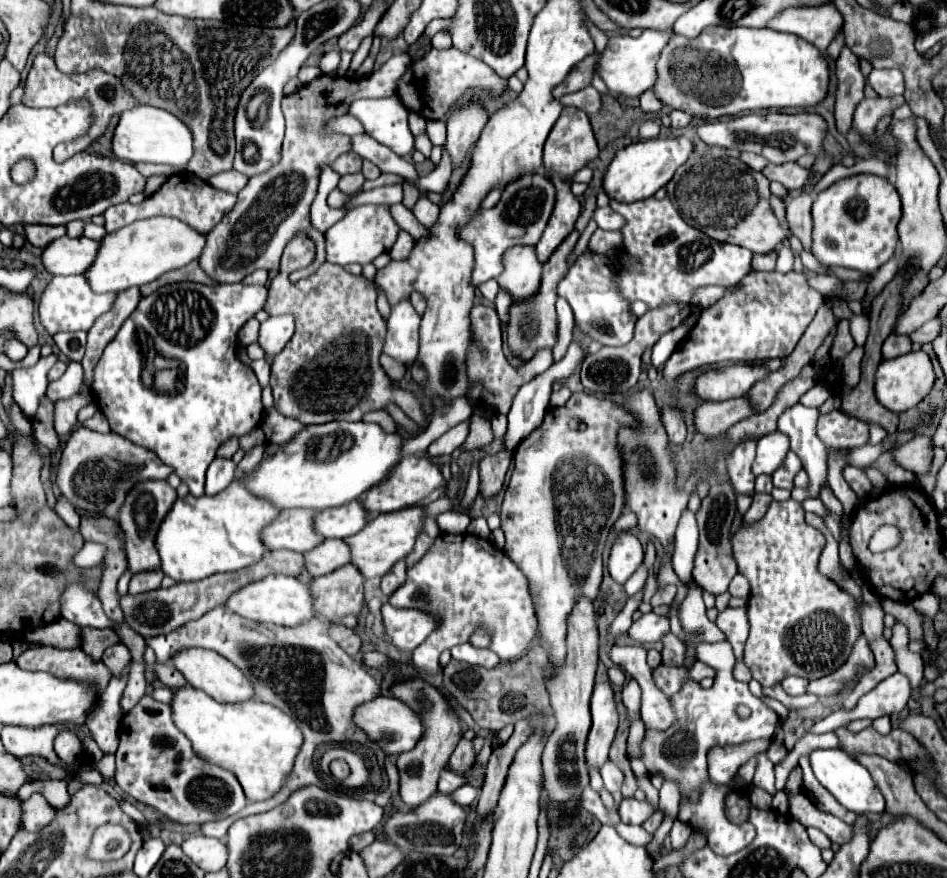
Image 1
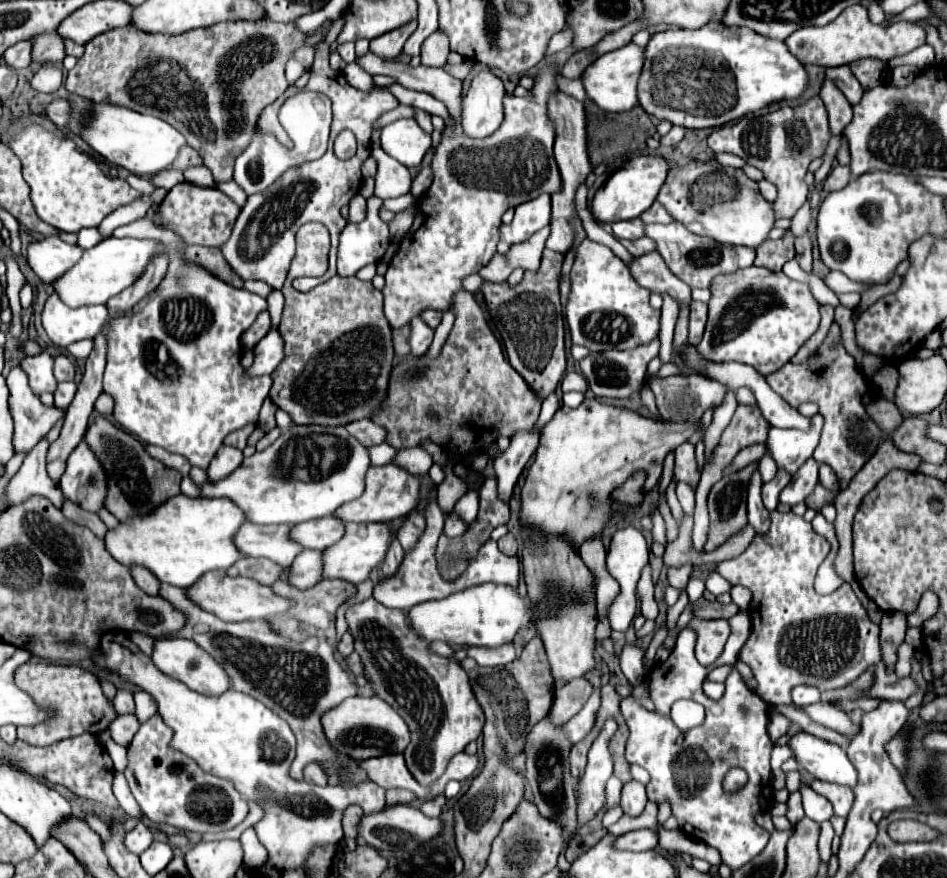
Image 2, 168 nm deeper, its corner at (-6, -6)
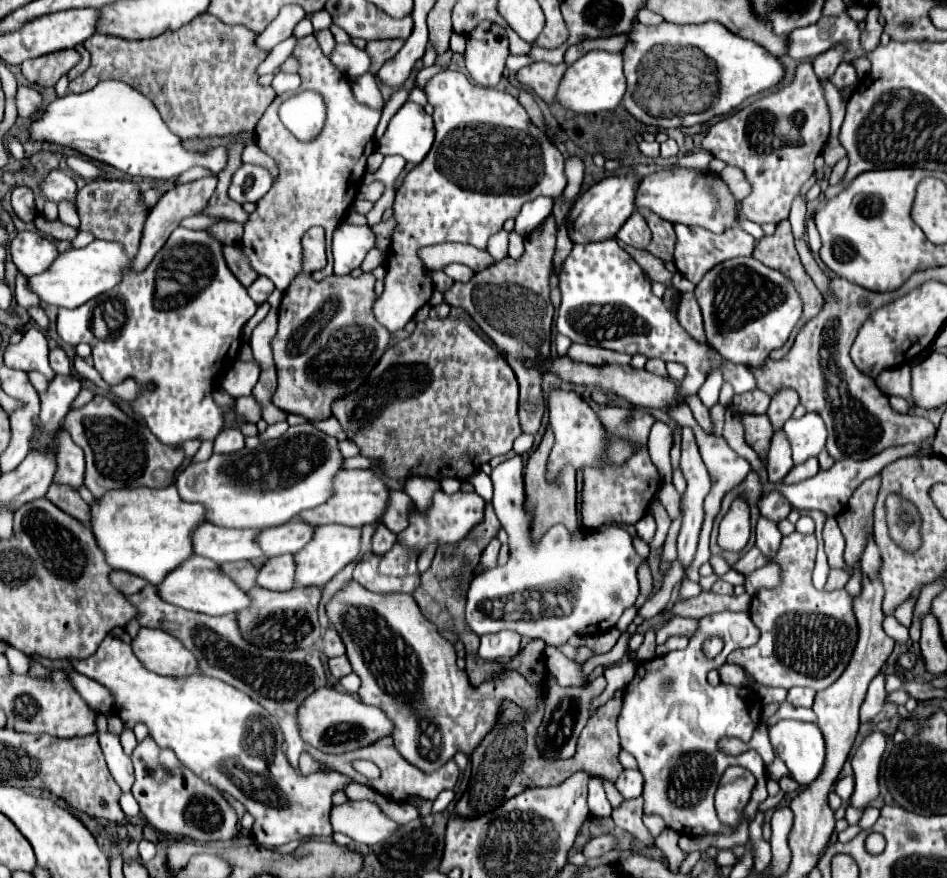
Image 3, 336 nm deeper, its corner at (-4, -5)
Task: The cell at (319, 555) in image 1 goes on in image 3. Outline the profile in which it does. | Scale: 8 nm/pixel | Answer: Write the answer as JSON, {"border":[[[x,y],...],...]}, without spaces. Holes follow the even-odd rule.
{"border":[[[280,555],[266,559],[256,577],[256,585],[270,589],[270,591],[288,591],[292,589],[292,579],[294,579],[294,561],[292,555]]]}

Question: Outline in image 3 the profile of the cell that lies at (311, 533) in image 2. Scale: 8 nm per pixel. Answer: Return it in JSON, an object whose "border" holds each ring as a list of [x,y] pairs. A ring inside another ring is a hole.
{"border":[[[292,519],[284,525],[262,529],[256,543],[260,545],[260,549],[264,549],[266,557],[276,557],[286,553],[292,555],[298,553],[312,539],[312,533],[314,533],[312,525]]]}

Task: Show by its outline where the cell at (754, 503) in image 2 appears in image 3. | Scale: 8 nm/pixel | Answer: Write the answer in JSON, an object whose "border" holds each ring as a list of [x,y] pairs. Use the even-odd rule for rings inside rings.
{"border":[[[760,517],[756,525],[756,547],[764,551],[768,559],[772,559],[780,549],[780,541],[782,541],[782,533],[778,531],[778,525],[766,517]]]}

